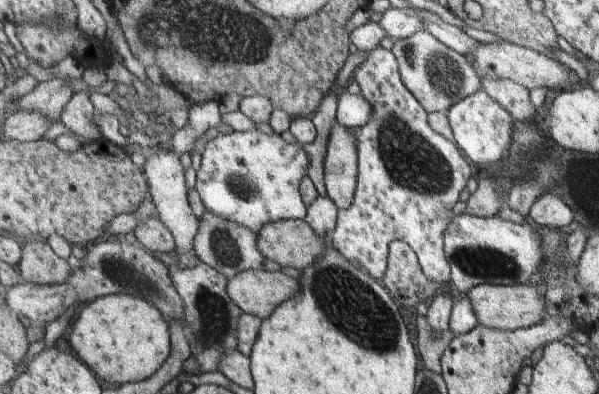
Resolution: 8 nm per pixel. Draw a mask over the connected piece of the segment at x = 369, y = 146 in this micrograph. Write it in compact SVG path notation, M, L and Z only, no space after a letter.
M421 31L410 38L402 38L401 40L396 40L394 43L393 50L383 49L380 46L371 50L368 54L367 59L362 63L362 65L355 71L353 78L356 79L358 85L361 87L361 94L363 94L374 107L374 114L371 121L364 126L359 128L357 131L356 138L358 139L358 154L359 154L359 175L358 175L358 186L356 189L356 194L354 197L354 202L351 207L347 209L340 210L339 220L336 230L332 233L332 243L333 245L348 259L357 261L361 267L365 268L374 278L382 281L386 276L388 271L388 257L390 256L391 244L395 240L406 241L409 245L413 246L413 249L417 252L419 258L421 258L422 268L424 269L425 275L434 282L438 284L449 285L452 281L452 265L449 263L448 254L446 253L444 237L445 232L448 232L449 226L453 221L454 214L453 209L457 205L457 201L461 199L461 193L463 189L467 187L471 175L473 175L473 169L469 165L469 161L465 159L465 153L461 153L461 148L457 143L449 138L446 138L443 134L437 133L436 130L432 128L432 125L428 122L428 114L432 113L444 113L448 114L449 110L453 105L453 99L445 93L441 93L439 89L431 83L431 80L426 78L426 68L427 59L423 61L415 61L413 57L416 56L418 51L421 53L429 53L429 45L431 45L431 35L429 31Z

